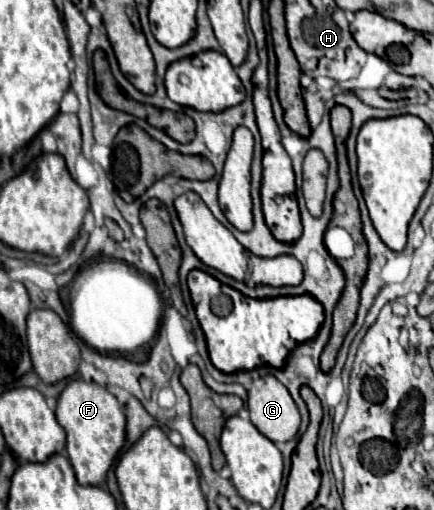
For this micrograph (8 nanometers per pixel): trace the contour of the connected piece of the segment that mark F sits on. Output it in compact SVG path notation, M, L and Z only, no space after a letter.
M73 380L61 392L55 414L57 414L57 422L67 432L67 452L79 484L83 486L105 484L107 472L125 444L127 422L125 422L123 406L105 386L99 386L95 382L85 382L85 380Z

